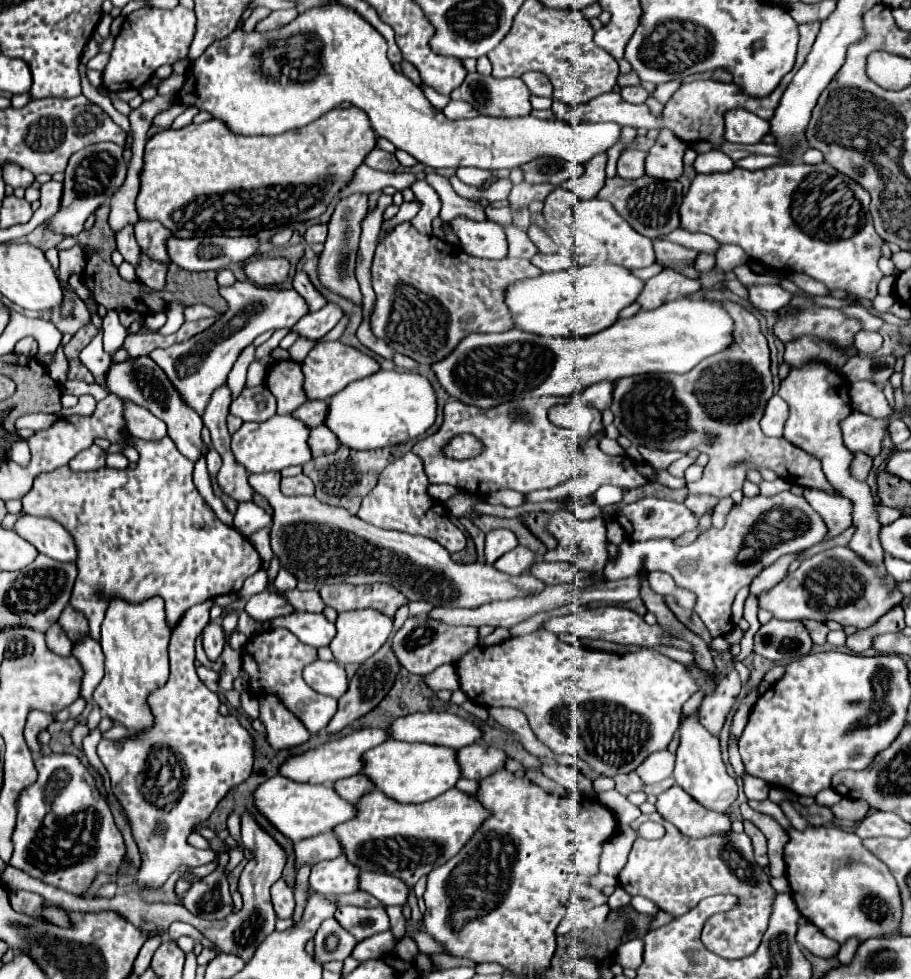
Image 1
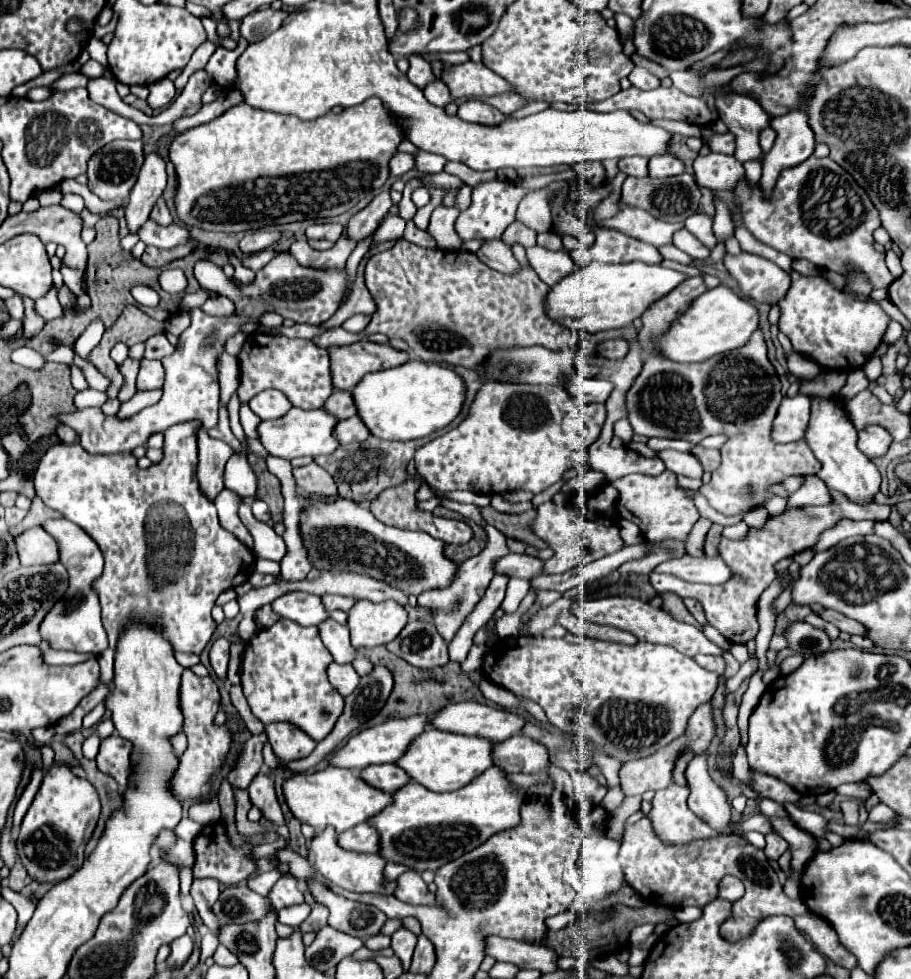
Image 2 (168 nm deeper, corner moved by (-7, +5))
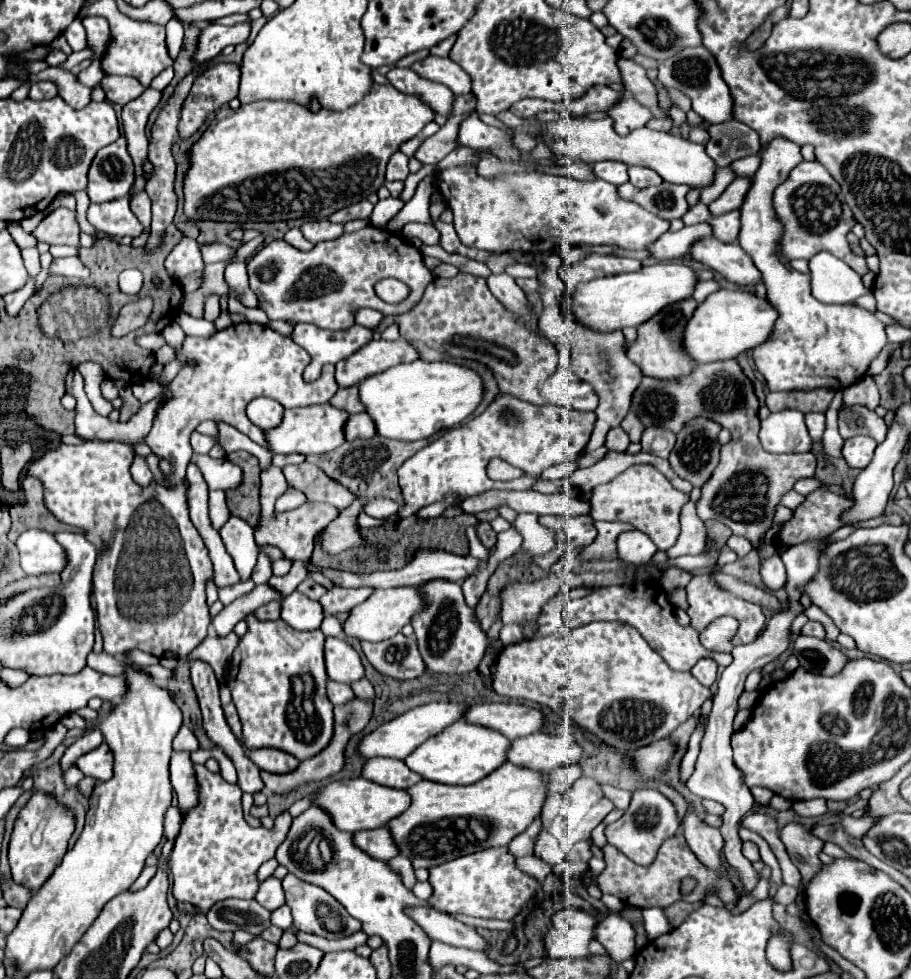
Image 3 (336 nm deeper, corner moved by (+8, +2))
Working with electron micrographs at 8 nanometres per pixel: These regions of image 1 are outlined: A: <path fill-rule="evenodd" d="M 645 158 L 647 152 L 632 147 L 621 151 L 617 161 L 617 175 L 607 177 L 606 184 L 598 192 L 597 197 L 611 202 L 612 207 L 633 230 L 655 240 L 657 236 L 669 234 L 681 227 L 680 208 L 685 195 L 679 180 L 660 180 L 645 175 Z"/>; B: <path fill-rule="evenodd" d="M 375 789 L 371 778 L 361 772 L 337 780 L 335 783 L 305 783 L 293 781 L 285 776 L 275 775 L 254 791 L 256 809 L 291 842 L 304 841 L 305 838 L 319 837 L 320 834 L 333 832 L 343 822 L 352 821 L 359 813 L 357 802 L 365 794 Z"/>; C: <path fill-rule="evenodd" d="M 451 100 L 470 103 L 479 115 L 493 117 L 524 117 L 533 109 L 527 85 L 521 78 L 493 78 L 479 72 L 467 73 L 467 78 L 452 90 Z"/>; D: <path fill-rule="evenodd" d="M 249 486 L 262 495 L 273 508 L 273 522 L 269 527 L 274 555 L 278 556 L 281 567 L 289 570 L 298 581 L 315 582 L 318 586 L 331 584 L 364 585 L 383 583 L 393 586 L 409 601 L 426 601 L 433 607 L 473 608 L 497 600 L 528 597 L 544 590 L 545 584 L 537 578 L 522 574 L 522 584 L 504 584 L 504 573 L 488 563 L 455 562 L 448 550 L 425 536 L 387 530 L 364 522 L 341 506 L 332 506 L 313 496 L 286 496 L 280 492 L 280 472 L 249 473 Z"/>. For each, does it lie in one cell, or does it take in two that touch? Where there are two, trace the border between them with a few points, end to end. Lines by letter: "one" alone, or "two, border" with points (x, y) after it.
A: two, border (616, 175), (626, 179), (645, 175)
B: two, border (333, 783), (333, 788), (339, 795), (348, 801), (356, 803)
C: one
D: one

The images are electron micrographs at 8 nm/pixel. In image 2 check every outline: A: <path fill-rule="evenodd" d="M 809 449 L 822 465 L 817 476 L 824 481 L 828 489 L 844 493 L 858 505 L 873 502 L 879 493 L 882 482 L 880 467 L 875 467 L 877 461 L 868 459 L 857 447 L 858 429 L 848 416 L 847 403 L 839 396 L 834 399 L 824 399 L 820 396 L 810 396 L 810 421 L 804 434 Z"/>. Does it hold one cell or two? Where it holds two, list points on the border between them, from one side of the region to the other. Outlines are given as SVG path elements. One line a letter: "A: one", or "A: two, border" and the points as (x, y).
A: one

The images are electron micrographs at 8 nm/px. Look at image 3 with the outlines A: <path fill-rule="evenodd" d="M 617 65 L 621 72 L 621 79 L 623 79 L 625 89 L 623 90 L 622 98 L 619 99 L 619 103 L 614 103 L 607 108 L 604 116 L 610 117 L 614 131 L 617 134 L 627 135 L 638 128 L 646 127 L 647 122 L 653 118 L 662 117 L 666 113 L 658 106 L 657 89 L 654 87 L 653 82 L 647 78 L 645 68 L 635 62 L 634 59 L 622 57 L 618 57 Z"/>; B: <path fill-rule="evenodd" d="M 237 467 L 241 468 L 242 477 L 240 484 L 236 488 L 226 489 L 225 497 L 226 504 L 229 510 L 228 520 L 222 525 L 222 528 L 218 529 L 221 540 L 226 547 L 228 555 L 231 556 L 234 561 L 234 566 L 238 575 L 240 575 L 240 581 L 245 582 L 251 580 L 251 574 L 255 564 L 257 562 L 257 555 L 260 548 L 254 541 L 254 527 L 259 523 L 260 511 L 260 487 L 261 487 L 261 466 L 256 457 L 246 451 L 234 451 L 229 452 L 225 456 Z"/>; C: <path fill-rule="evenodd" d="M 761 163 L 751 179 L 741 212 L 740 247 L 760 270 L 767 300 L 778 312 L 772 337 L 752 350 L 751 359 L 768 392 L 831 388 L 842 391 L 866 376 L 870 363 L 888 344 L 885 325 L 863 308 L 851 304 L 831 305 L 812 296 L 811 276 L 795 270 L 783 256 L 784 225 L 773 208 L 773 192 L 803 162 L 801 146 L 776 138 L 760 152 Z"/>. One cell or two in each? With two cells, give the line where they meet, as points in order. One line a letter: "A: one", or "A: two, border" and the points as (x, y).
A: two, border (625, 89), (645, 105), (654, 117)
B: two, border (230, 516), (244, 519), (253, 527)
C: one

